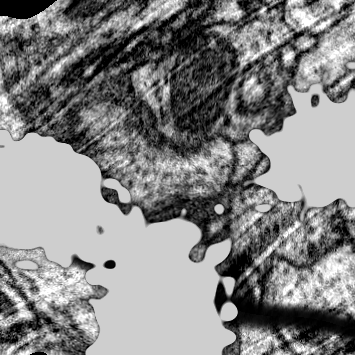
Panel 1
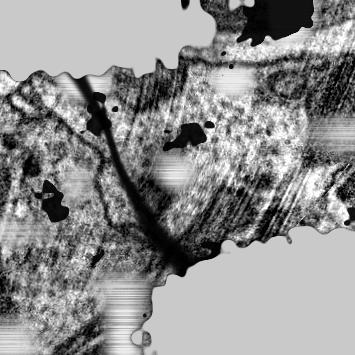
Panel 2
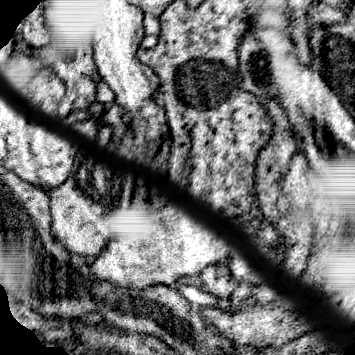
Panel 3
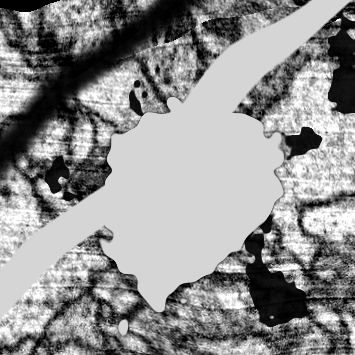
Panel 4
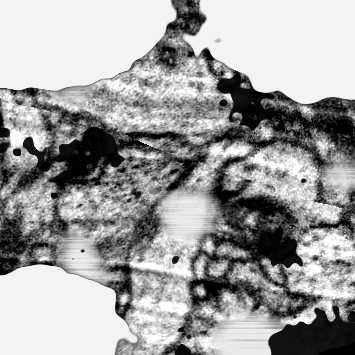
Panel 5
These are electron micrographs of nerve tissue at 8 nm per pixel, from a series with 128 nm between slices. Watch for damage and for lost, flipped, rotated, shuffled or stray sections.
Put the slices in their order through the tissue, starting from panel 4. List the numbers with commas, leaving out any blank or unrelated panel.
4, 5, 3, 1, 2

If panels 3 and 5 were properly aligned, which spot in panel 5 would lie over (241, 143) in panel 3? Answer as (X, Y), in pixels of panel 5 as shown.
(101, 183)

